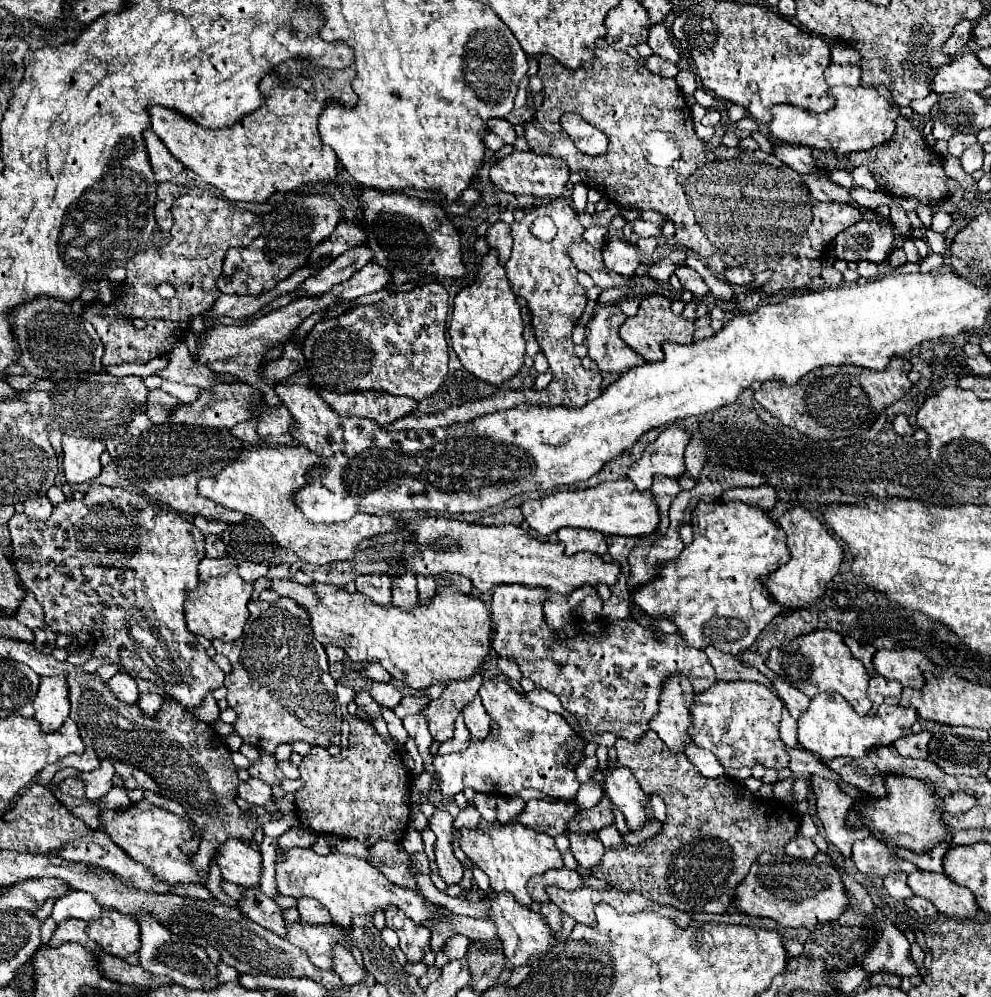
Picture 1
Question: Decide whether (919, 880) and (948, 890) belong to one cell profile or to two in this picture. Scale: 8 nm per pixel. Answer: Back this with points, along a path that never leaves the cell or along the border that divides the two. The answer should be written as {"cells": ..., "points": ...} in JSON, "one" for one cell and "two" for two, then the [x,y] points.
{"cells":"one","points":[[933,878]]}

